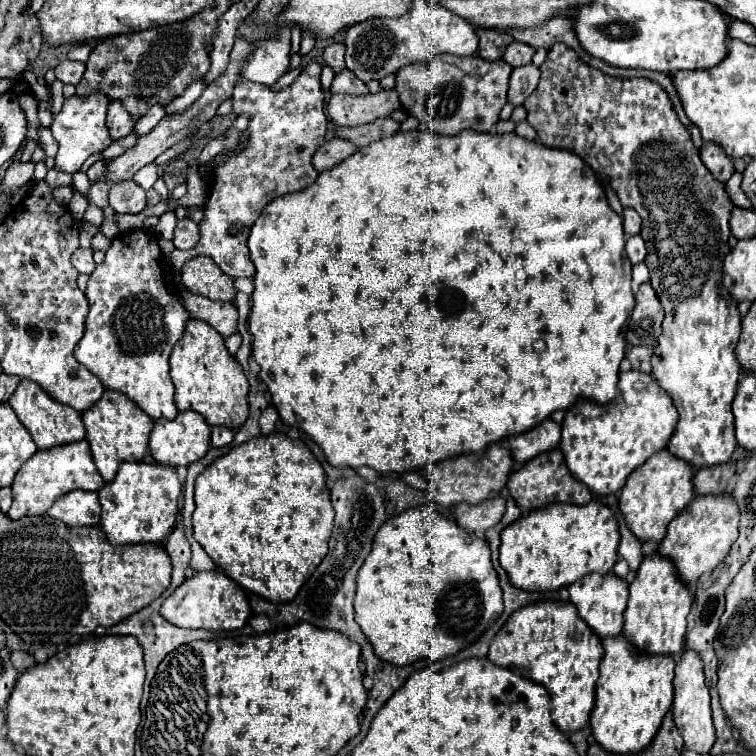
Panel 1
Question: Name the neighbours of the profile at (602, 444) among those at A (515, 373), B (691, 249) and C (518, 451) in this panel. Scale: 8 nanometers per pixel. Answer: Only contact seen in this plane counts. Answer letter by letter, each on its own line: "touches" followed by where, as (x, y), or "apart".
A: touches (595, 400)
B: touches (672, 402)
C: touches (560, 435)

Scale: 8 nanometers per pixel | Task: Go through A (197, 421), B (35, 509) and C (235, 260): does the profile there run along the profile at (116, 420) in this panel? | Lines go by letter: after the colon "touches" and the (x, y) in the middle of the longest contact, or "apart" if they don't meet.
A: touches (149, 436)
B: touches (93, 460)
C: apart

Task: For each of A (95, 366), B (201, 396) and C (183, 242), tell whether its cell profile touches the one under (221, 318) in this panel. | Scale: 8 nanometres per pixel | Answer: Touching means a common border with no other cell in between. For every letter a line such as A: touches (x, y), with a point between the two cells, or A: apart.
A: touches (183, 305)
B: touches (209, 325)
C: apart

